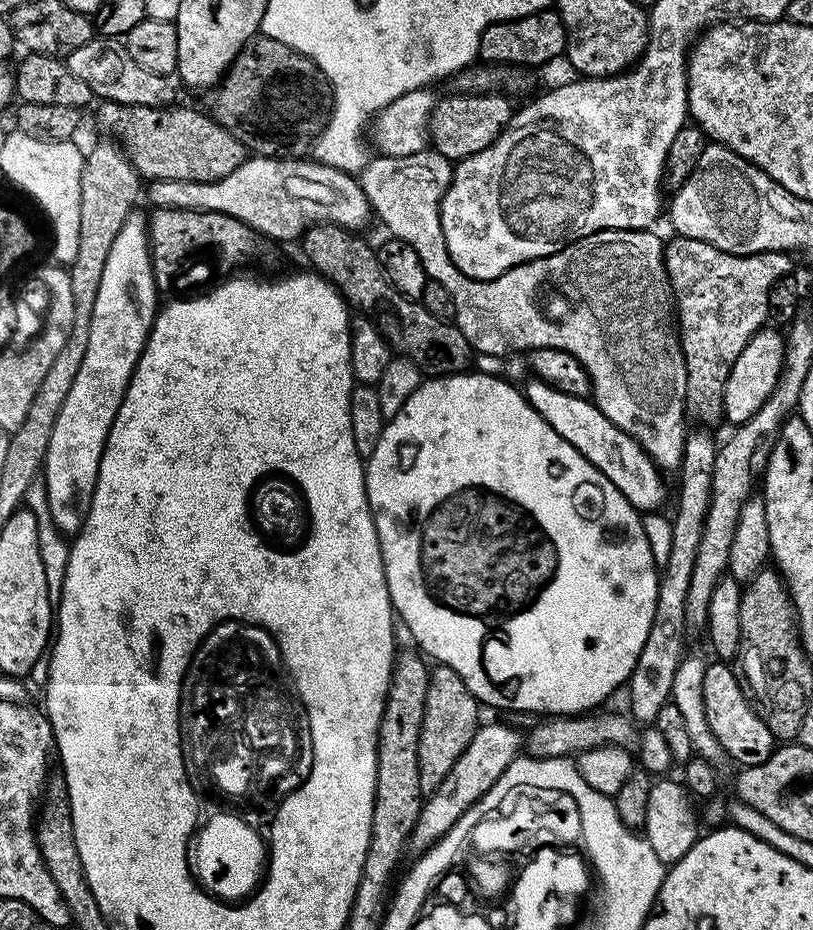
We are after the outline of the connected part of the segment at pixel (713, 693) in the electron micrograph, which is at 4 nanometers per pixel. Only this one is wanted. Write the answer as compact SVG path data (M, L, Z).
M724 662L709 663L704 670L702 680L702 700L706 702L706 720L710 722L710 730L714 730L714 738L722 746L727 759L737 760L737 765L749 768L766 762L778 747L774 734L770 734L770 726L762 722L756 713L753 701L746 695L745 685L741 677L731 672Z

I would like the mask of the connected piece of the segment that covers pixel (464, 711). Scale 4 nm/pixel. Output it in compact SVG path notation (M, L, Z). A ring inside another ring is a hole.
M436 666L431 669L426 690L426 714L422 722L422 734L418 740L418 782L420 791L430 794L442 786L442 780L458 758L470 746L470 738L479 730L482 705L466 686L466 682L452 668Z

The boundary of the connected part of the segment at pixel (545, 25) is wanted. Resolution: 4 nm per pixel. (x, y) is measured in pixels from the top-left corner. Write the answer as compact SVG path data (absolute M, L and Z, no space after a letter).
M555 7L544 8L517 20L503 20L492 24L480 39L479 59L488 66L523 66L533 70L565 55L568 50L568 28L563 15Z

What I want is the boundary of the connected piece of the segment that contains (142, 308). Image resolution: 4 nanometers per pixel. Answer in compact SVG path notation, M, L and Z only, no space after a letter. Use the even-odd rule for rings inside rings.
M134 210L126 218L122 230L118 230L118 238L114 238L114 246L110 246L110 254L106 257L102 282L98 282L98 299L94 301L94 318L90 318L86 358L82 358L70 394L66 394L62 410L58 410L44 459L42 483L50 514L56 529L65 534L79 532L90 510L108 432L156 320L156 295L152 250L148 247L148 216Z

